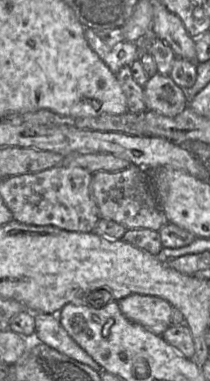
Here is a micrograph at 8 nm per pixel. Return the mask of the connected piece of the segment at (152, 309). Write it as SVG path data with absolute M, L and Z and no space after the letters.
M132 294L118 302L121 312L127 319L155 335L162 336L172 325L173 306L165 299Z

